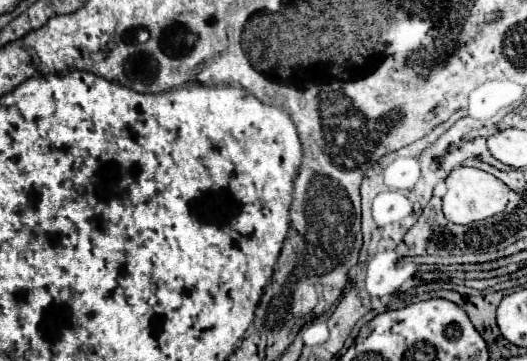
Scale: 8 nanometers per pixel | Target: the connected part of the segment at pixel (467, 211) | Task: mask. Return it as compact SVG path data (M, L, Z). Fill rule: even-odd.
M459 167L459 169L453 169L451 175L447 177L447 193L443 197L443 215L451 223L459 223L459 225L483 221L493 215L499 215L507 207L509 193L511 189L503 181L499 181L495 175L475 167Z

